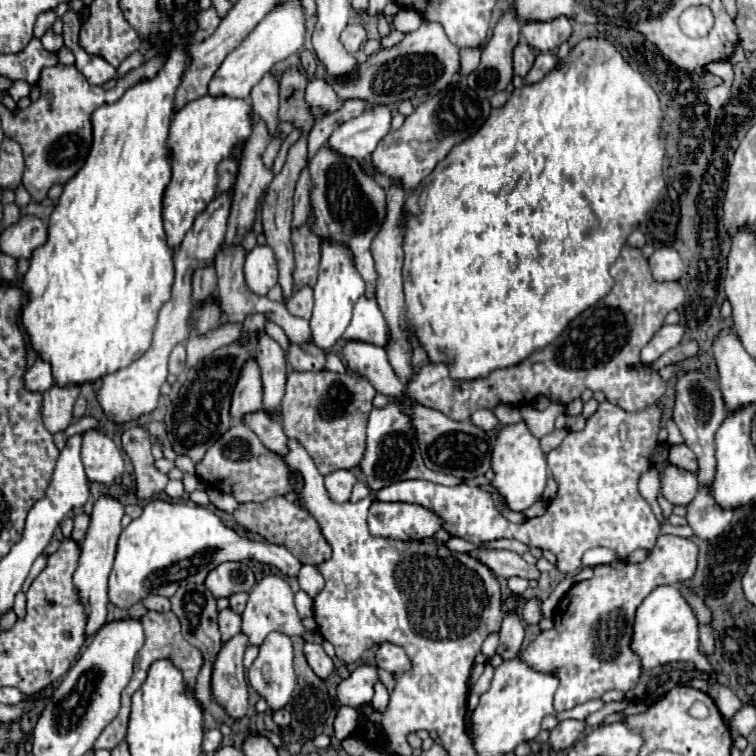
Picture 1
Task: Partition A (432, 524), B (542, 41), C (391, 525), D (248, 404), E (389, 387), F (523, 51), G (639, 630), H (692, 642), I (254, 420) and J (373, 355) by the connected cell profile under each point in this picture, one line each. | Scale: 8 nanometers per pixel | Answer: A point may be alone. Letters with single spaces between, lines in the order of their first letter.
A C
B
D
E J
F
G H
I

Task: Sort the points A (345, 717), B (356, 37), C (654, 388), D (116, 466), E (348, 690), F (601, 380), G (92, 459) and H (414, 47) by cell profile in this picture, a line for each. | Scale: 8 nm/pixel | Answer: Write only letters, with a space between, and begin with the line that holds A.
A
B
C F
D G
E
H

